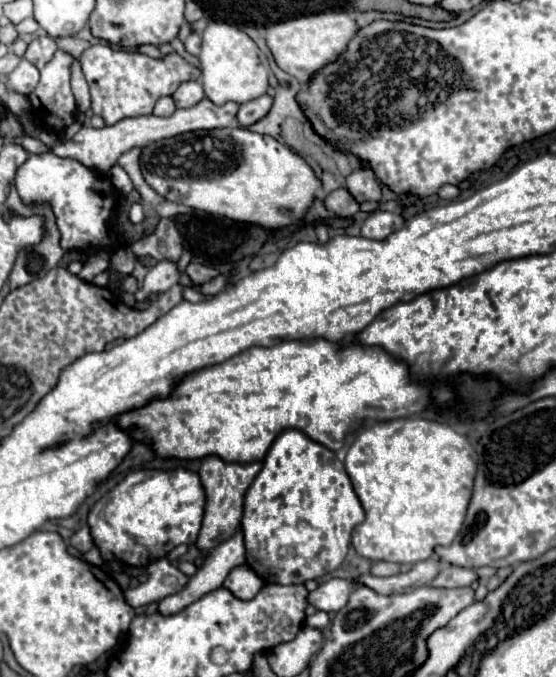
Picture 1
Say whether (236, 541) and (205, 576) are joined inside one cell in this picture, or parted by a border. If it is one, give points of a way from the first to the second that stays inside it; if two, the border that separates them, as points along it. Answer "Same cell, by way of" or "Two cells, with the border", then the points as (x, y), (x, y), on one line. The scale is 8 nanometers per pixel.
Same cell, by way of (237, 548), (232, 559)

